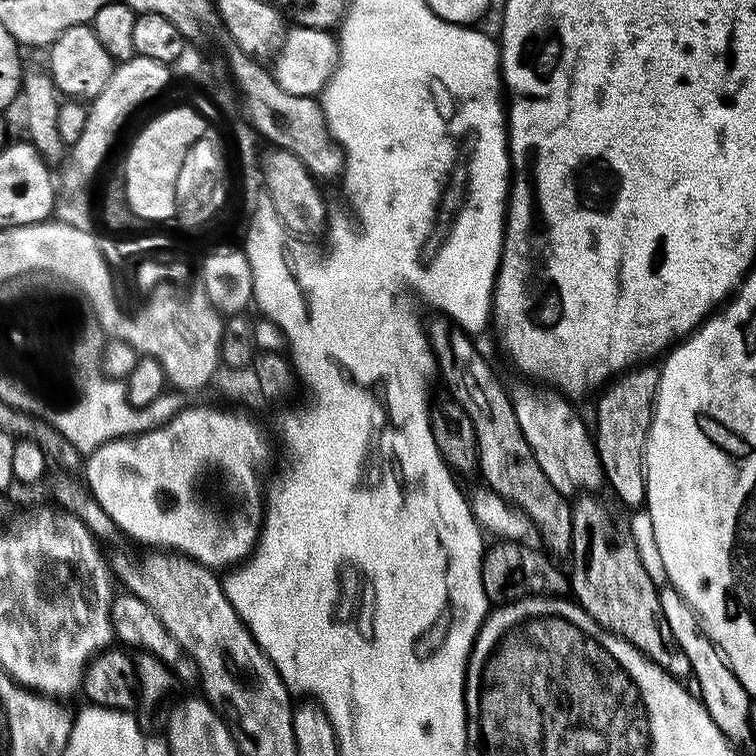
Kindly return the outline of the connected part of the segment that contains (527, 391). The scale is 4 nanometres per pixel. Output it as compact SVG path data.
M532 382L520 383L524 384L510 392L512 409L526 442L530 442L530 450L534 450L534 458L538 458L538 466L542 466L542 474L550 478L554 490L571 497L573 494L592 494L600 490L596 488L603 489L604 471L589 425L587 428L580 421L579 414L568 405L571 403L557 391L541 390Z

